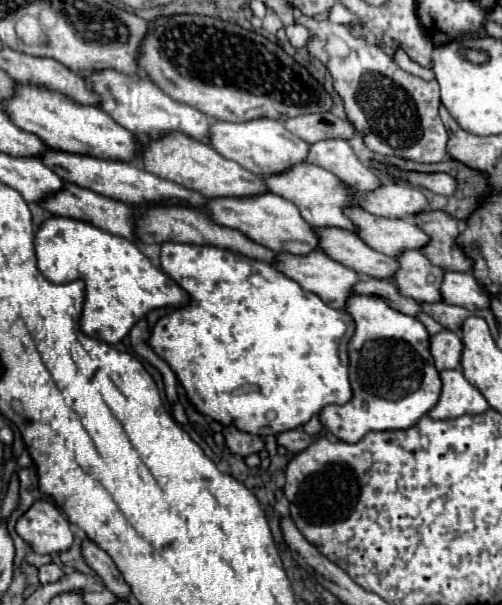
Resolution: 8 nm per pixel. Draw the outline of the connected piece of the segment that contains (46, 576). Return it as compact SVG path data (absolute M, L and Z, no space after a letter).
M53 562L39 568L39 580L41 580L41 584L57 582L61 576L63 576L63 570L61 570L57 564L53 564Z

